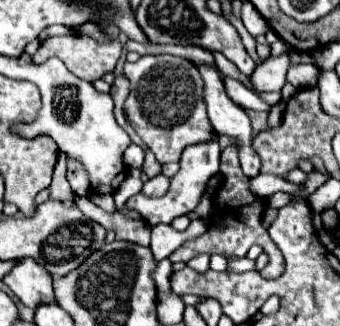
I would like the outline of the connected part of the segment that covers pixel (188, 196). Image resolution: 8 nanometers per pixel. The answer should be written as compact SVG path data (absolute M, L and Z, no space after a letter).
M214 134L210 142L192 144L192 146L188 146L184 150L182 160L180 160L180 172L172 178L170 190L162 198L146 198L142 194L136 194L126 202L126 208L138 212L150 226L160 224L160 222L170 224L172 218L188 214L188 212L192 212L196 208L196 204L198 204L198 200L200 200L202 192L204 192L206 182L218 172L218 166L220 166L220 146L218 146L218 134Z

